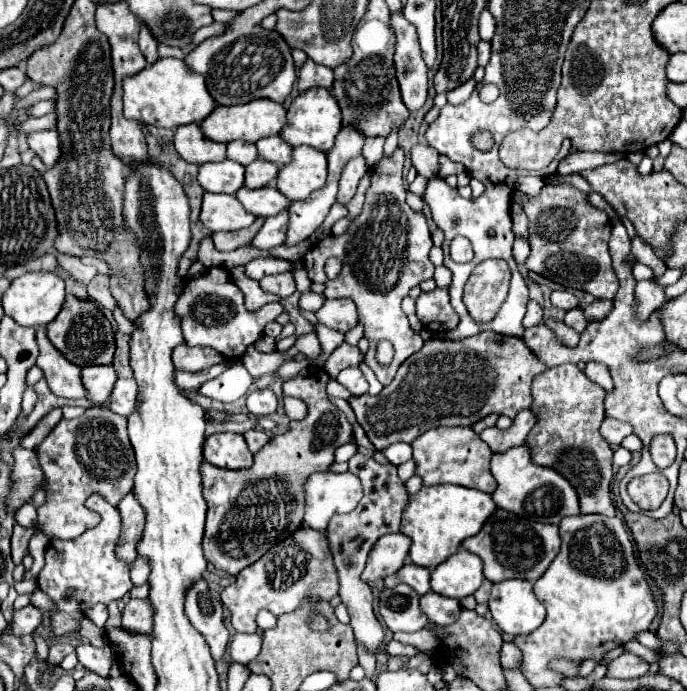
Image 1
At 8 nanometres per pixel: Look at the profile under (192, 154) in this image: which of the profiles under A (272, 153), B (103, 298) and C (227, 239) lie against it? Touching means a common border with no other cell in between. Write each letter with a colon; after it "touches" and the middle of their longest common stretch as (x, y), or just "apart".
A: apart
B: apart
C: apart

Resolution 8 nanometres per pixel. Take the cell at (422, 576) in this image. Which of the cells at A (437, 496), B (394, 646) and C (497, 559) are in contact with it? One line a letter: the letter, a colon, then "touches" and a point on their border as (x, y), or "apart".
A: touches (419, 565)
B: apart
C: apart

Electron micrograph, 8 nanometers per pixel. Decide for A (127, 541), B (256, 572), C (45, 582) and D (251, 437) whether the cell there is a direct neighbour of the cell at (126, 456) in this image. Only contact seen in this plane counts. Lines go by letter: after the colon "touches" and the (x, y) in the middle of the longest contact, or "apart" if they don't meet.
A: touches (123, 496)
B: apart
C: touches (91, 510)
D: apart

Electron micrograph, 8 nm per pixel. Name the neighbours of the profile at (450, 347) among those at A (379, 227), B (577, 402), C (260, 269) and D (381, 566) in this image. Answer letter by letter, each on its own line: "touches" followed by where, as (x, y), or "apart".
A: touches (403, 362)
B: touches (531, 385)
C: apart
D: apart

